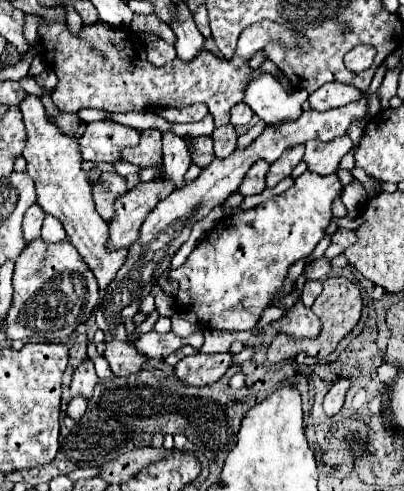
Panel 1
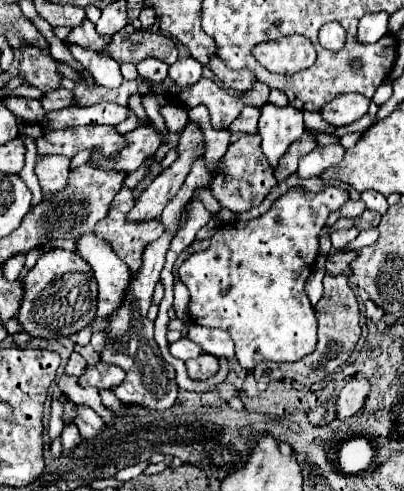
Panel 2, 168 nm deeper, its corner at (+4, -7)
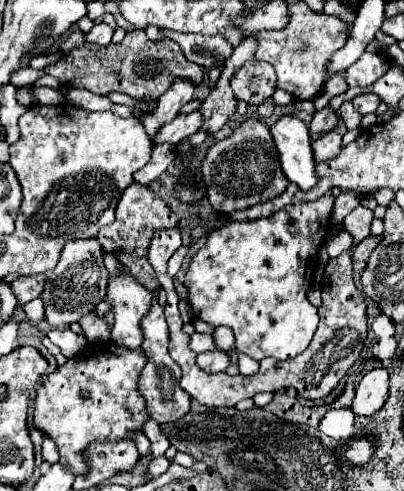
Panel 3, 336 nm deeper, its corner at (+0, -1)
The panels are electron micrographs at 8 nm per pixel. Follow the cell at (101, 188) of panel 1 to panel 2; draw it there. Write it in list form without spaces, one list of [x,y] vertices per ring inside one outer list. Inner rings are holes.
[[[123,186],[117,192],[115,200],[111,202],[107,218],[95,226],[95,236],[99,236],[101,240],[107,240],[107,244],[111,244],[113,252],[135,274],[135,272],[139,272],[143,248],[151,240],[157,240],[165,232],[165,226],[159,220],[149,220],[143,224],[131,224],[127,220],[127,212],[133,206],[135,206],[133,192],[127,186]]]

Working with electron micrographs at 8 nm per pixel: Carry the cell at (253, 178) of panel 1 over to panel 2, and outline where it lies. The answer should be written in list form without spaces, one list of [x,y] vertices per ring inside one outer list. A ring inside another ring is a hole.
[[[243,134],[239,140],[229,144],[225,156],[219,160],[219,172],[211,184],[211,192],[223,208],[231,212],[247,212],[253,206],[259,206],[275,184],[273,168],[261,152],[259,134]]]

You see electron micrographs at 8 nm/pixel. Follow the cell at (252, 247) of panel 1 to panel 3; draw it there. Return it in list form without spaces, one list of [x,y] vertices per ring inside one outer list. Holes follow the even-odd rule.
[[[327,192],[315,202],[285,206],[269,218],[229,222],[223,228],[213,230],[205,246],[199,248],[191,258],[185,274],[193,316],[209,322],[211,326],[229,326],[235,332],[237,350],[255,360],[263,360],[267,356],[277,360],[291,360],[307,350],[319,324],[317,308],[307,300],[307,290],[311,286],[319,246],[329,234],[333,202],[335,196]]]

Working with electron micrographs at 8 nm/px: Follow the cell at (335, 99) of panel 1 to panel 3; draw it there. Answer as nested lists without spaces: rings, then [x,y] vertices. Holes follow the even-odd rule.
[[[369,92],[369,94],[359,94],[359,96],[355,96],[355,98],[351,100],[353,108],[355,108],[357,112],[361,112],[361,114],[375,112],[377,106],[379,106],[379,102],[381,102],[381,98],[379,98],[377,94],[373,94],[373,92]]]

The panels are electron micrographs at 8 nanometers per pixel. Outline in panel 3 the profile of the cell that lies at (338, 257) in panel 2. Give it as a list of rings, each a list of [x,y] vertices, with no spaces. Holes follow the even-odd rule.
[[[367,236],[365,240],[361,240],[361,242],[351,250],[351,258],[353,258],[353,260],[363,260],[363,262],[367,262],[371,250],[379,244],[379,240],[381,240],[379,236]]]

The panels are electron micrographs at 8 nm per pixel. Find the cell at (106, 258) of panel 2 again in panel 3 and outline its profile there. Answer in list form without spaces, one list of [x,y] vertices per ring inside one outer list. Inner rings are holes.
[[[119,272],[117,276],[109,278],[107,304],[111,304],[115,314],[111,340],[117,346],[131,350],[141,346],[139,318],[147,314],[151,298],[153,294],[147,292],[143,286],[139,286],[129,272]]]

